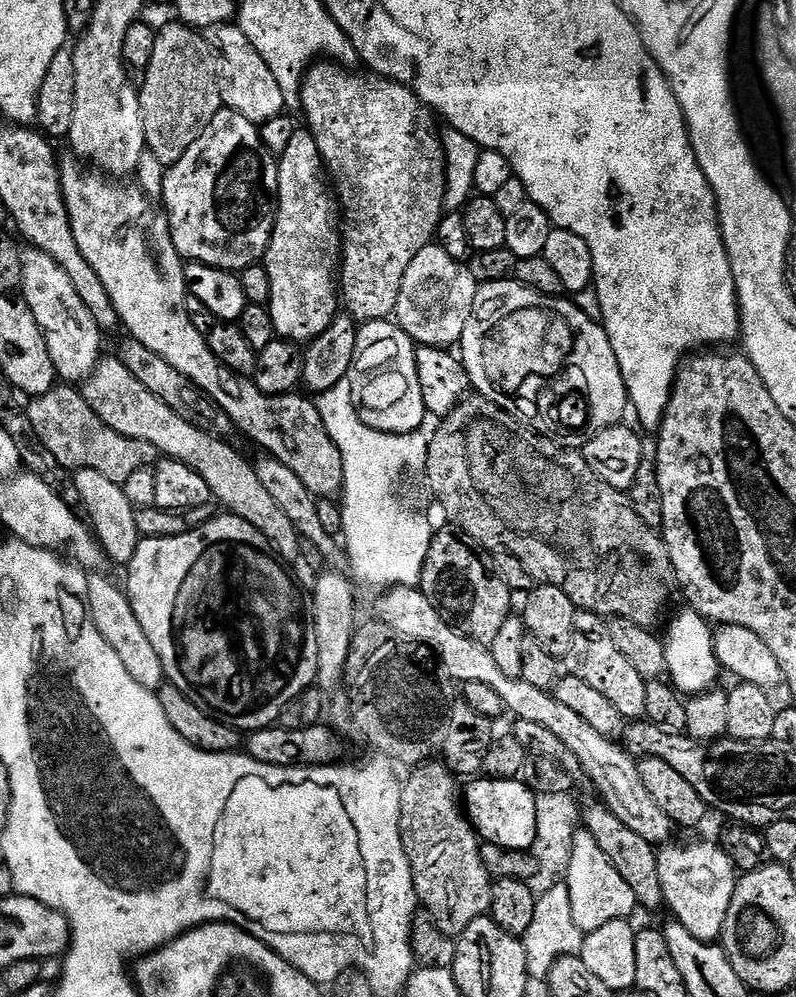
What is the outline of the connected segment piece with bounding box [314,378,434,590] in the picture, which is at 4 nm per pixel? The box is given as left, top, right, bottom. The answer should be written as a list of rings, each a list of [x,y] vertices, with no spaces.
[[[345,378],[338,382],[338,386],[330,386],[330,390],[319,393],[314,403],[334,446],[338,446],[338,454],[342,454],[342,474],[344,486],[342,489],[342,548],[352,562],[352,572],[368,588],[415,588],[420,583],[420,575],[424,569],[424,563],[428,557],[428,551],[432,545],[434,527],[422,513],[412,512],[400,493],[400,479],[404,472],[411,468],[425,467],[428,459],[427,435],[423,431],[415,431],[404,435],[396,435],[390,432],[380,432],[371,428],[362,420],[357,412],[357,405],[353,403],[352,381]]]

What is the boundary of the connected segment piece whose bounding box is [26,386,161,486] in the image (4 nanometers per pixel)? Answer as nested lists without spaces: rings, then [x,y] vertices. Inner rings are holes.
[[[75,387],[52,388],[44,396],[35,397],[26,411],[38,438],[42,438],[42,446],[46,446],[46,450],[50,450],[50,454],[70,470],[98,470],[98,474],[106,474],[110,482],[123,486],[130,474],[138,474],[138,470],[143,468],[151,469],[161,459],[158,446],[150,446],[150,442],[138,442],[110,430],[110,426],[90,410]]]

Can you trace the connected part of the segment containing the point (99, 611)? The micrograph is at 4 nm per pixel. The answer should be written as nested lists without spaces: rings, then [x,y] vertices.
[[[92,574],[88,576],[86,599],[88,615],[92,617],[94,626],[98,626],[98,634],[102,634],[114,654],[122,658],[122,666],[130,670],[130,678],[134,678],[138,686],[159,689],[166,680],[162,658],[158,658],[158,650],[154,650],[150,638],[146,638],[146,630],[142,630],[142,622],[138,622],[138,614],[134,614],[127,591],[121,585],[119,588],[114,581],[107,580],[104,574]]]

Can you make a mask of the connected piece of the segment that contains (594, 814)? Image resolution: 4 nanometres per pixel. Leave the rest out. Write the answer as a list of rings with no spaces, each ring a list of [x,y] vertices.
[[[600,802],[583,809],[581,821],[583,827],[591,834],[602,852],[610,858],[622,880],[634,890],[637,905],[648,910],[662,908],[664,904],[664,891],[661,888],[661,879],[658,878],[657,858],[658,854],[655,845],[652,845],[644,838],[639,837],[634,830],[618,821],[616,815],[609,811],[607,805]]]

